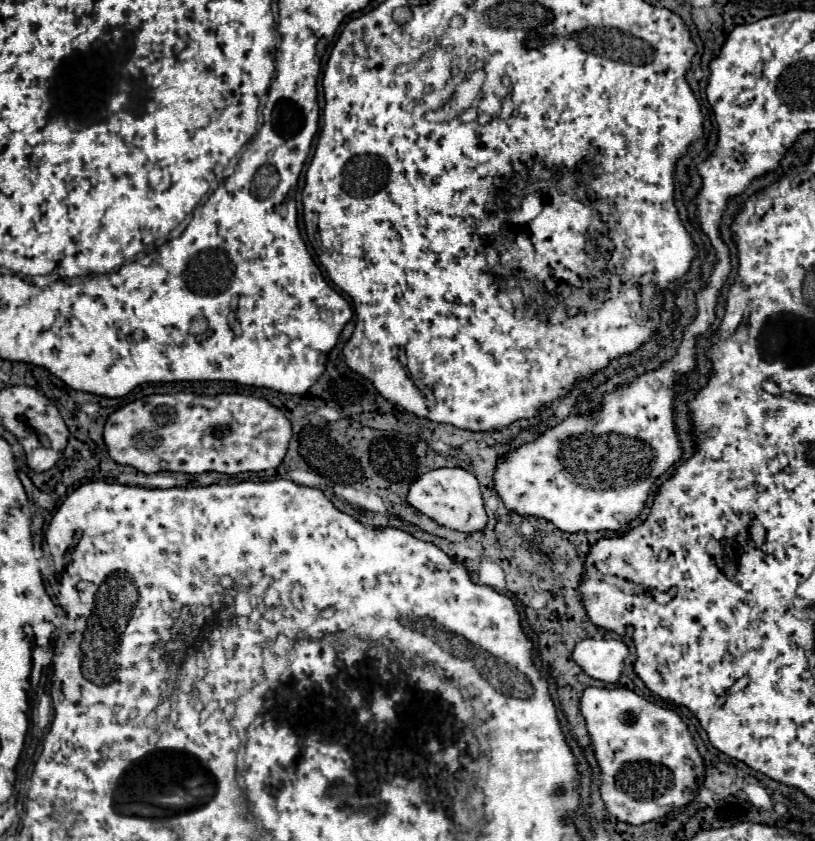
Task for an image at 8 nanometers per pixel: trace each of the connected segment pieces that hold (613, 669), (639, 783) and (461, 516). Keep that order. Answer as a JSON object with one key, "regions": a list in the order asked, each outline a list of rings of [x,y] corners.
{"regions":[[[[592,638],[580,640],[572,650],[572,658],[584,672],[596,680],[606,684],[618,682],[622,674],[622,662],[628,656],[628,646],[620,640],[606,640],[606,638]]],[[[586,688],[580,698],[580,712],[592,740],[594,756],[600,766],[600,796],[604,810],[626,824],[644,824],[662,818],[670,810],[688,804],[698,788],[696,770],[704,770],[704,762],[694,740],[674,710],[660,708],[626,688]]],[[[436,468],[422,474],[418,480],[412,482],[406,494],[406,502],[434,522],[458,532],[476,532],[482,530],[488,522],[478,480],[462,468]]]]}

